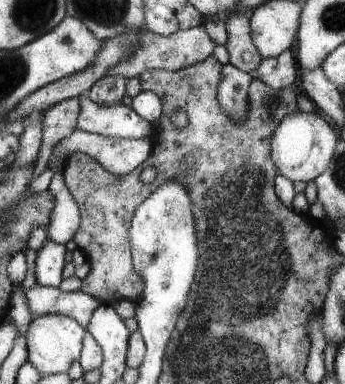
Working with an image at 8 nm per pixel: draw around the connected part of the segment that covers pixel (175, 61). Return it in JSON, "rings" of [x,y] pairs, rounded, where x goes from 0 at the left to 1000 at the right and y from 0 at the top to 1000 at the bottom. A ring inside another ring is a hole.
{"rings":[[[586,63],[487,94],[443,83],[423,86],[423,96],[400,117],[400,128],[388,128],[388,138],[377,148],[365,148],[359,159],[351,159],[330,180],[322,180],[310,195],[354,195],[371,211],[386,201],[406,201],[412,190],[441,180],[510,188],[612,148],[620,141],[623,122],[626,112],[609,102],[609,91],[597,86],[597,76]]]}

